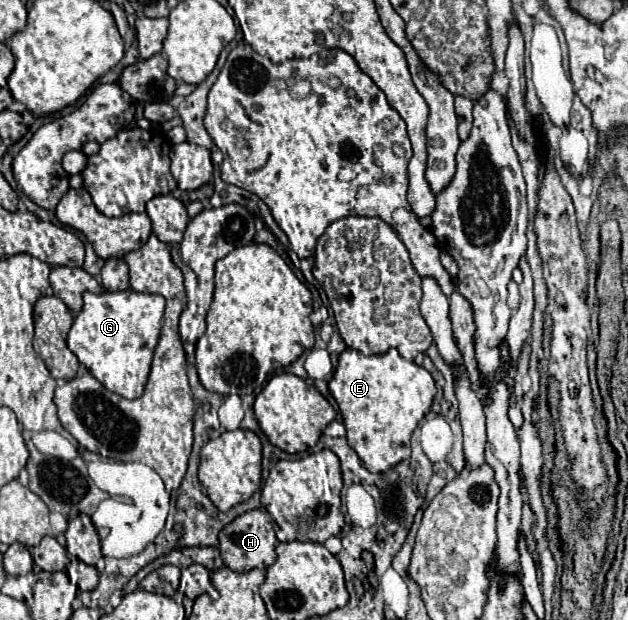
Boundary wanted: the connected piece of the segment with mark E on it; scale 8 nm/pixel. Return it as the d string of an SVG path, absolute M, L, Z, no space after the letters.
M345 349L329 379L329 391L343 415L349 445L371 473L383 473L409 459L409 439L417 423L431 409L435 381L425 367L403 359L397 349L379 355L363 355L357 349Z

